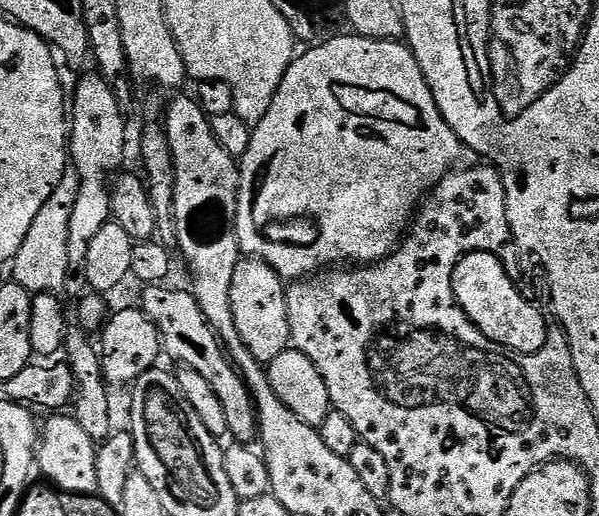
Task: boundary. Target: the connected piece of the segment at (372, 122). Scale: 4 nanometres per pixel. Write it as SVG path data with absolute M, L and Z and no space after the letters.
M347 32L341 38L332 38L329 42L313 45L313 50L308 50L293 58L290 68L286 72L286 76L282 76L282 84L278 88L278 92L274 96L274 100L270 104L270 112L266 112L266 116L262 116L260 122L252 126L252 139L250 140L250 148L246 148L246 156L239 159L240 167L240 199L238 200L238 216L236 217L236 231L240 237L240 248L245 255L260 258L263 262L267 262L269 266L276 269L277 274L285 280L303 280L319 271L321 268L331 267L333 264L371 264L380 262L383 258L388 257L393 250L399 247L402 239L405 237L406 231L409 229L410 223L413 221L414 215L417 213L418 207L423 203L426 195L435 187L436 183L442 179L457 165L456 162L463 154L466 154L466 147L461 142L460 137L456 135L450 128L450 124L446 124L446 120L442 116L442 112L438 108L438 104L434 100L434 96L430 92L430 88L424 79L422 68L418 64L418 60L412 51L408 49L403 41L383 42L377 38L362 38L355 32Z

